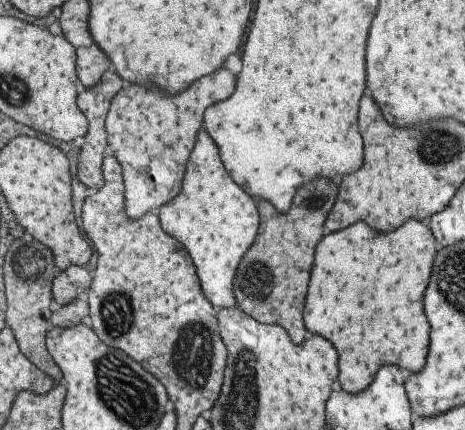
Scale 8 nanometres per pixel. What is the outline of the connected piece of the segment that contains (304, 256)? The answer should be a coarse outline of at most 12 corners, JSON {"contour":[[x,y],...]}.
{"contour":[[313,178],[261,220],[235,307],[293,344],[335,184]]}

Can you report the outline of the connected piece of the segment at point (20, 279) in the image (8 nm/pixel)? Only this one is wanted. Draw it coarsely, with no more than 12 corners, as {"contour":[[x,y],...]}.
{"contour":[[35,239],[3,258],[5,324],[19,350],[54,384],[45,347],[51,283],[59,270]]}

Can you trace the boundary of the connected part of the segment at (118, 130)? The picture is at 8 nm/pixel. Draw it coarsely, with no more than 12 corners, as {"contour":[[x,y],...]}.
{"contour":[[219,68],[177,96],[123,84],[104,118],[125,214],[177,194]]}

